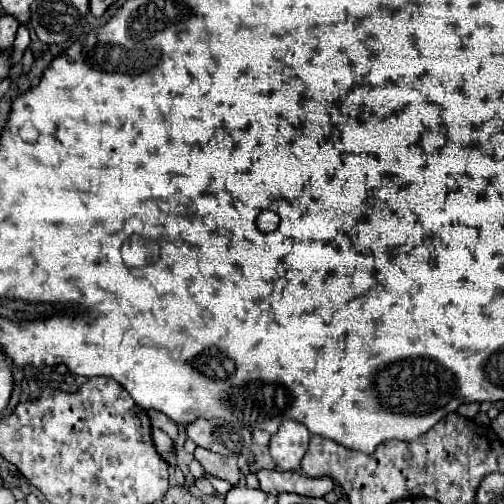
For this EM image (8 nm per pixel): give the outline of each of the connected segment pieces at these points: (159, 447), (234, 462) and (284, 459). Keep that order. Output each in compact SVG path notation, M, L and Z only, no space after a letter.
M154 429L154 433L152 433L152 437L154 437L154 445L156 445L156 451L166 459L172 451L174 451L174 445L172 445L172 439L164 433L164 431L160 431L160 429Z
M202 447L196 449L194 457L200 461L204 471L208 471L210 475L214 475L218 479L224 479L224 481L228 481L232 485L238 483L240 469L238 469L238 459L236 457L224 457L224 455L212 453L212 451L202 449Z
M284 421L270 439L270 455L280 471L298 471L308 449L310 431L298 421Z

